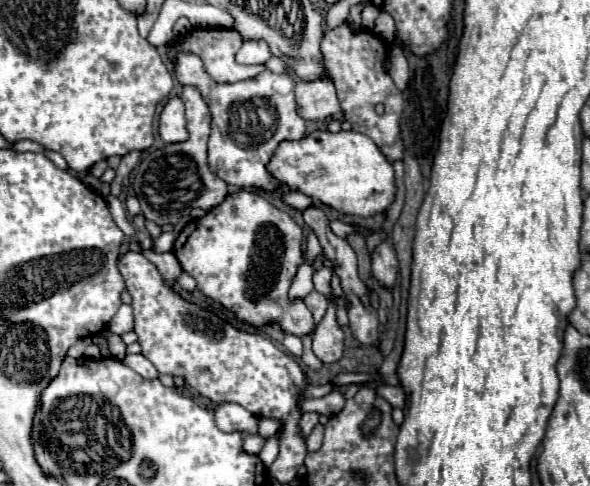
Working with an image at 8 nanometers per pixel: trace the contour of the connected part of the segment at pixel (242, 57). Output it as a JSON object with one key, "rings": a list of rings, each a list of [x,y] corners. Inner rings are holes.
{"rings":[[[248,41],[236,53],[236,61],[240,65],[266,63],[270,57],[272,57],[272,53],[268,53],[268,43],[266,41]]]}

